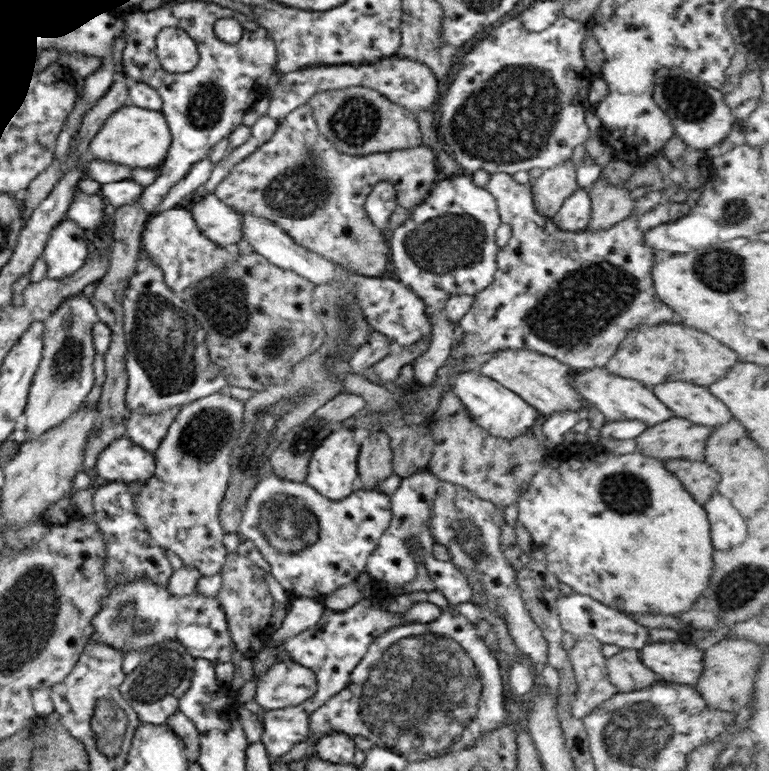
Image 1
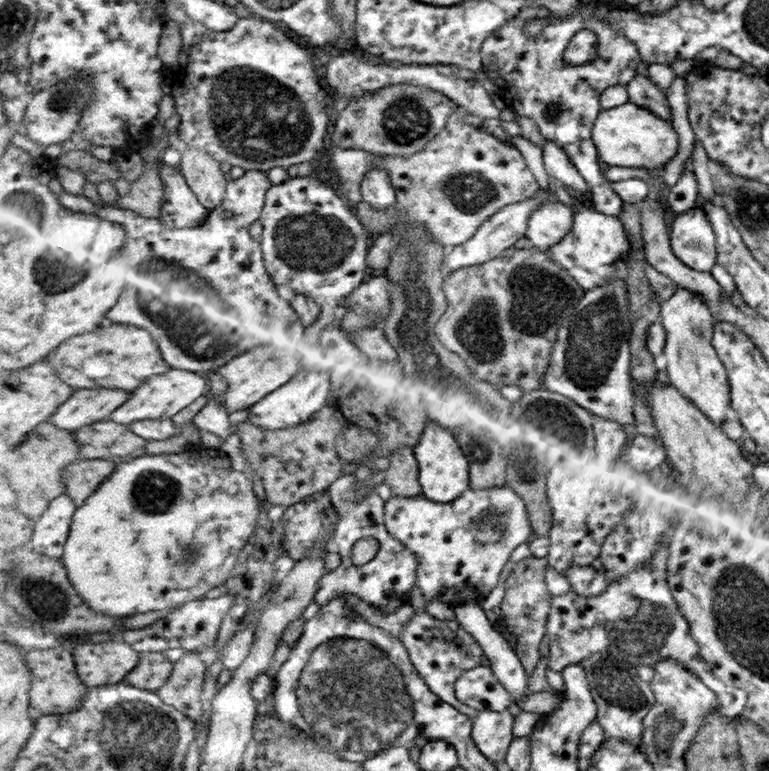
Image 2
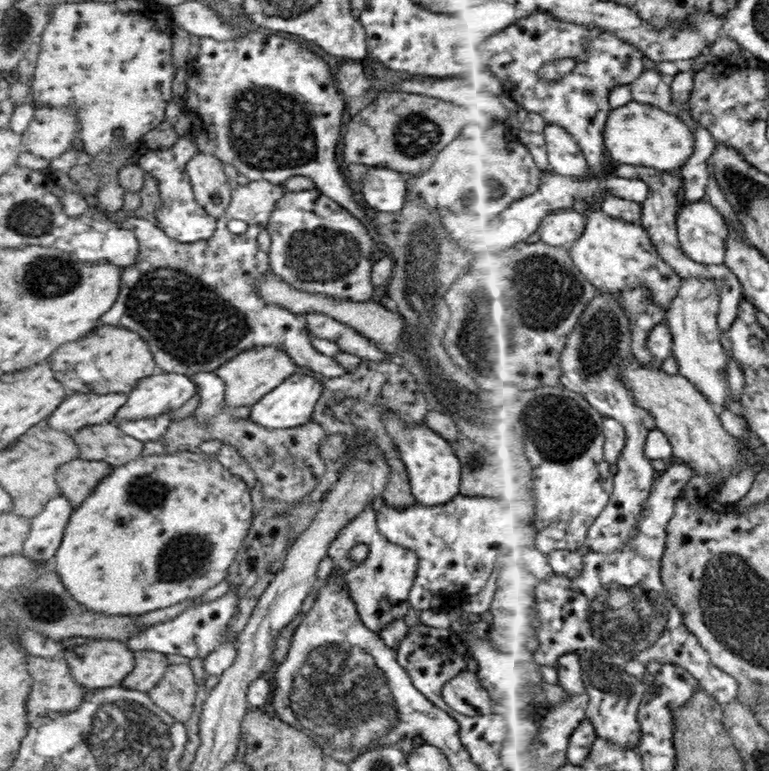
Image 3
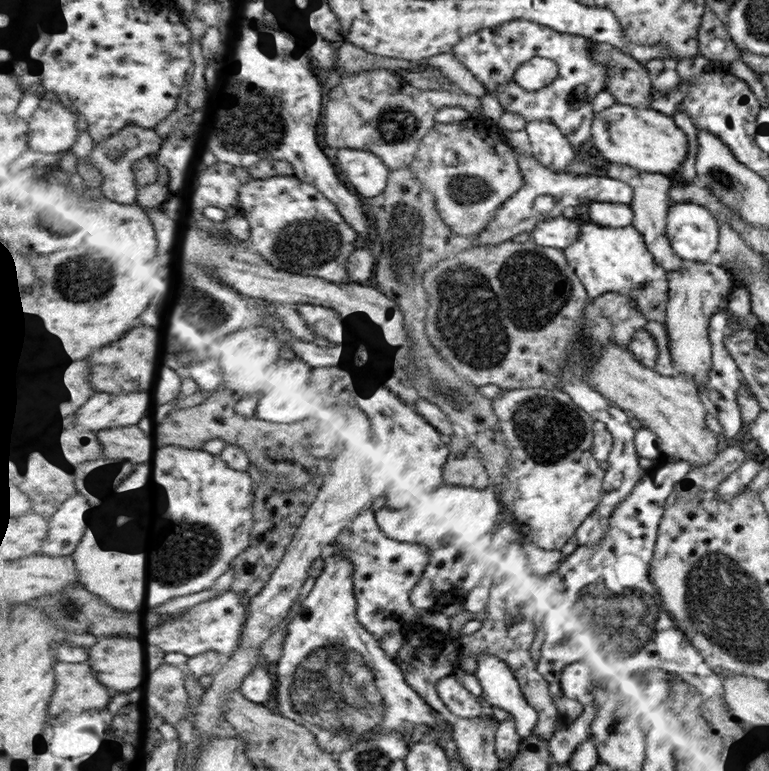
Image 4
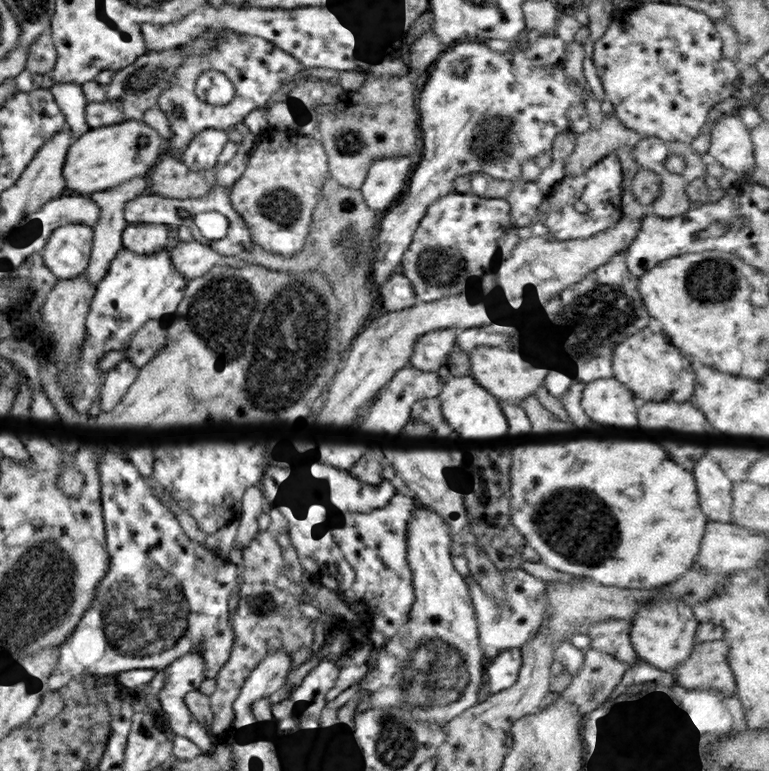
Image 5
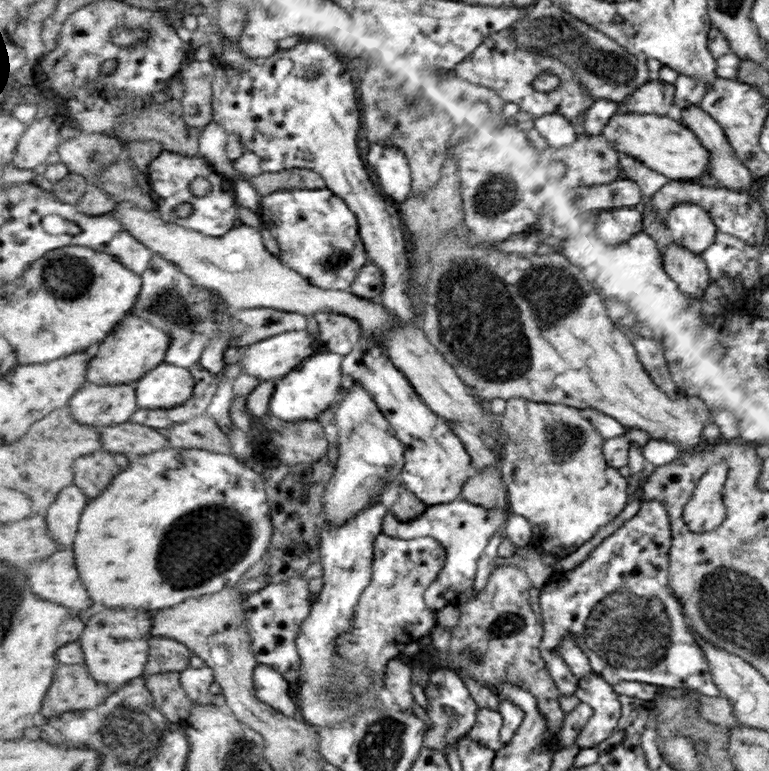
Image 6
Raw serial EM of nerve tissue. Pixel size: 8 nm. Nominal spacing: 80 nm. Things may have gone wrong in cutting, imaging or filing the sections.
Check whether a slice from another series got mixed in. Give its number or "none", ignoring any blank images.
none

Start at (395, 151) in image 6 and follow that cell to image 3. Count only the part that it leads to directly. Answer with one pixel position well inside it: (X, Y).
(386, 190)

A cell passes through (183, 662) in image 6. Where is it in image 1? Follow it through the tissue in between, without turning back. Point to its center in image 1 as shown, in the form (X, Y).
(623, 671)

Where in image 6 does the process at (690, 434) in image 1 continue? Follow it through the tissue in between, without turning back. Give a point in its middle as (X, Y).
(131, 439)

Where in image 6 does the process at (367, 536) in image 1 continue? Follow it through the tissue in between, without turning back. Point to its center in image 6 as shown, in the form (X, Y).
(464, 529)

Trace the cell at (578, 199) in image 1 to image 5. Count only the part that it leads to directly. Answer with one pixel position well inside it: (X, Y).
(598, 189)

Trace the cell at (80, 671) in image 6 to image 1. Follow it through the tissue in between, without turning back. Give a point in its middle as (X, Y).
(728, 667)

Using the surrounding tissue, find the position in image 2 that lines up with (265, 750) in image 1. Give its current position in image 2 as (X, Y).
(511, 754)

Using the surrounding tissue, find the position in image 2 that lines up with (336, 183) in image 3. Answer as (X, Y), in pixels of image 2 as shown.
(328, 172)

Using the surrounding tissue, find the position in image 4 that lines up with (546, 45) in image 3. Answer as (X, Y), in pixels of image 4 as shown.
(528, 45)

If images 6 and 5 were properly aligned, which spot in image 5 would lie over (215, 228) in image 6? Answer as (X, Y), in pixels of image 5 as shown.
(559, 233)

